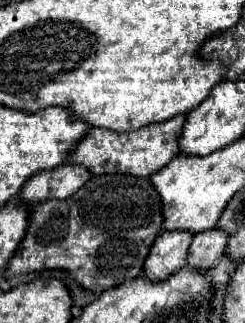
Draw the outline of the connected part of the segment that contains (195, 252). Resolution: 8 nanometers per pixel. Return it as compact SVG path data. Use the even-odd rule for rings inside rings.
M221 228L199 232L191 242L187 264L191 264L193 268L213 268L215 262L225 254L227 240L229 236Z

